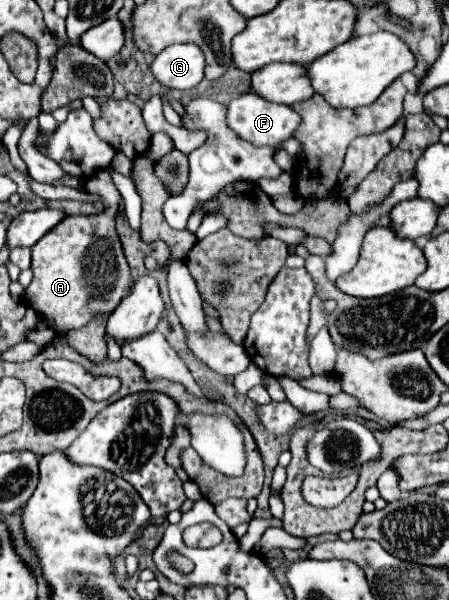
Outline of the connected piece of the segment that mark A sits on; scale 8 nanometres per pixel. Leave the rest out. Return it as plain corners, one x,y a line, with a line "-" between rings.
108,172
88,178
84,187
101,197
104,212
96,216
66,216
32,248
34,278
26,288
26,300
32,308
38,308
44,318
56,322
56,332
82,328
96,314
110,314
132,286
130,268
116,232
120,192

